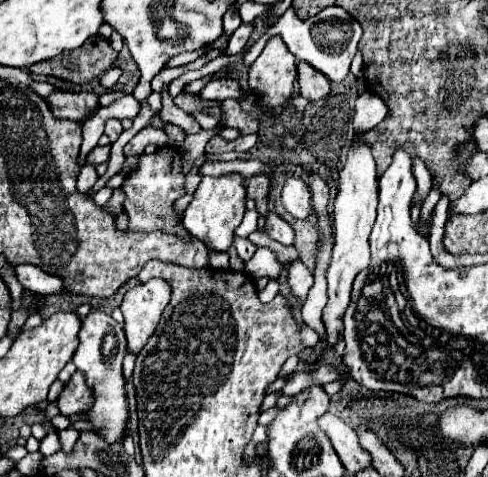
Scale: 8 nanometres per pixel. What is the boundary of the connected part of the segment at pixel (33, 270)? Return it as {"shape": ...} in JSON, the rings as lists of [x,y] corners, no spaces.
{"shape":[[[16,265],[16,277],[22,283],[24,289],[28,289],[30,293],[38,293],[38,295],[52,295],[52,293],[62,293],[64,283],[62,279],[44,273],[40,267],[36,265]]]}

